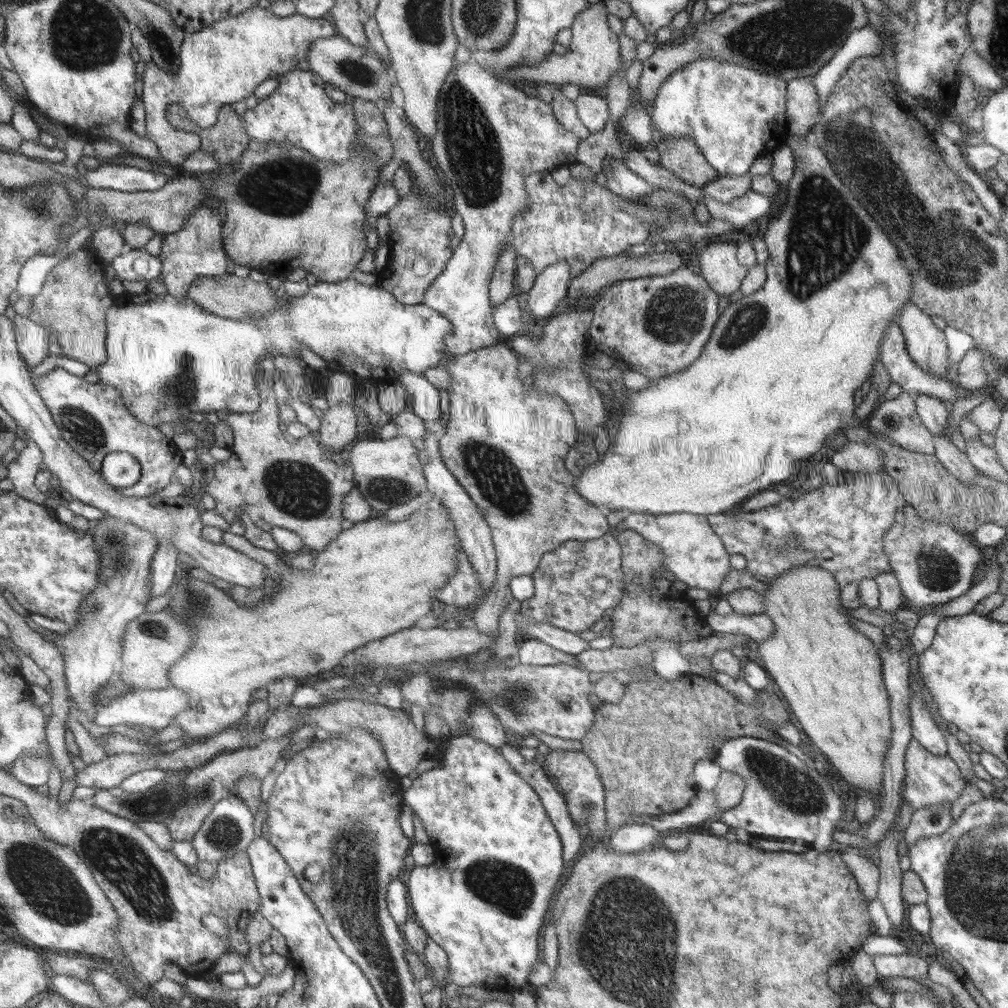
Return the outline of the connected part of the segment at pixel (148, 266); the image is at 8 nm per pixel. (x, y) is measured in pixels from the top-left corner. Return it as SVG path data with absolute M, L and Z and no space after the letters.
M145 248L132 249L127 254L112 258L111 266L116 276L123 280L146 280L158 278L162 270L160 255L150 255Z

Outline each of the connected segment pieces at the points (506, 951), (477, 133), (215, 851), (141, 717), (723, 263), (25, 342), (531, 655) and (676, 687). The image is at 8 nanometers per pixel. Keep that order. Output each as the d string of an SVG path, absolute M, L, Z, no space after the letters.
M470 734L462 736L450 736L444 741L444 749L440 754L440 761L444 764L441 768L435 769L418 775L413 780L412 786L405 792L405 802L412 808L414 814L420 818L422 826L430 837L429 844L436 850L436 861L430 867L418 866L410 867L407 877L404 879L408 882L410 892L410 902L414 907L414 917L422 928L426 931L429 938L436 941L446 952L449 964L446 968L446 983L464 986L494 986L498 991L510 992L512 987L520 987L526 984L526 978L530 974L530 968L536 965L540 960L538 956L538 932L544 922L544 914L548 908L548 900L556 888L556 882L562 876L564 862L562 862L562 842L550 817L546 814L544 806L540 801L534 788L518 774L513 765L509 763L498 752L493 745L486 744L485 741L478 740Z
M465 62L454 67L445 80L438 103L438 132L432 138L434 163L450 180L454 194L454 213L462 217L465 233L460 244L454 249L440 276L426 289L422 304L437 309L450 320L454 331L446 335L445 350L448 356L464 355L496 344L501 331L493 322L491 287L498 259L506 243L513 238L514 217L528 209L526 176L537 172L549 172L560 165L577 163L580 137L566 129L553 112L552 104L539 97L526 95L515 85L500 80L478 63Z
M235 793L224 797L221 802L215 803L213 811L205 818L205 822L201 823L200 831L191 842L196 849L199 861L218 865L237 855L237 852L246 851L253 843L255 836L254 814Z
M172 686L162 690L140 690L135 689L122 693L114 699L110 699L110 703L102 705L96 718L96 724L100 726L120 726L120 724L134 724L136 726L146 726L153 730L162 730L169 724L172 724L174 717L178 713L182 713L188 705L188 696Z
M724 242L722 244L710 244L708 248L698 248L700 274L705 277L706 282L720 295L729 296L741 287L742 281L748 272L748 267L738 261L737 243Z
M17 314L15 321L23 360L30 367L36 367L49 356L47 329L22 314Z
M521 639L519 662L534 666L554 666L568 664L578 668L578 655L566 654L548 644L535 639Z
M638 665L636 669L632 669L631 673L634 678L630 680L626 685L624 685L623 695L618 698L617 703L602 703L598 706L597 718L594 719L594 726L590 727L588 734L585 738L582 738L582 751L584 751L589 757L590 760L597 767L597 772L601 776L602 786L604 787L604 810L606 812L606 820L608 821L608 826L611 831L615 831L618 828L621 828L622 825L626 824L626 821L634 816L638 815L660 815L660 814L670 814L676 812L686 806L688 803L696 796L698 793L698 788L696 780L693 777L694 767L702 759L716 759L718 751L721 750L722 743L725 743L728 739L738 738L741 736L751 736L758 737L760 740L767 740L770 742L776 742L776 740L783 740L778 733L770 732L766 723L772 722L775 724L786 724L789 719L792 719L791 710L788 708L787 702L783 697L776 691L774 693L767 691L760 691L760 695L756 696L754 704L744 703L734 694L731 694L722 687L716 680L708 680L702 675L695 675L692 673L686 673L680 675L678 679L666 680L664 677L661 677L659 674L656 674L654 670L650 668L650 665Z

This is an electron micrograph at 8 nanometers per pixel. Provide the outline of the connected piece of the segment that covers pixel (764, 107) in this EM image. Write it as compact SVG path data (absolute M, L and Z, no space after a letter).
M710 57L694 60L678 69L662 83L657 98L649 111L652 127L657 138L690 137L698 149L720 175L742 176L748 174L752 162L765 153L774 154L788 143L789 120L786 119L786 96L788 84L782 77L758 72L730 61Z

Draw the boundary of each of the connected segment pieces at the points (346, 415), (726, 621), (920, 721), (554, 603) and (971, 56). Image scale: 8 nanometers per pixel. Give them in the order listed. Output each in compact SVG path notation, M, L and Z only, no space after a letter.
M338 404L329 407L321 417L320 443L329 454L342 452L356 438L354 406Z
M712 610L704 620L716 634L743 635L758 643L769 640L776 629L774 622L764 613L744 615L733 611L731 614L722 615Z
M912 692L910 695L910 720L912 720L912 736L931 753L946 755L948 744L944 732L936 724L931 712L922 698Z
M610 532L594 540L573 540L562 543L560 547L542 555L541 564L531 574L534 581L534 594L521 602L524 616L534 618L536 622L550 622L556 628L567 632L582 633L590 629L594 622L598 622L604 612L612 606L618 606L625 596L625 587L628 579L624 566L620 566L620 545Z
M969 49L965 54L962 54L960 58L959 72L966 73L968 77L972 77L974 84L982 89L982 86L986 90L992 90L992 92L998 92L1002 90L1006 85L1005 78L1002 78L998 74L993 66L990 66L986 60L984 60L973 49Z

